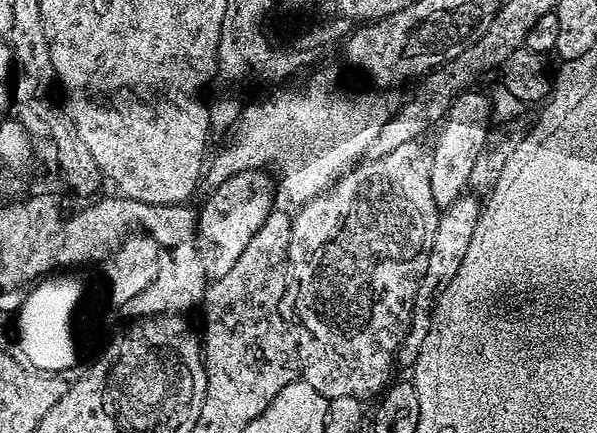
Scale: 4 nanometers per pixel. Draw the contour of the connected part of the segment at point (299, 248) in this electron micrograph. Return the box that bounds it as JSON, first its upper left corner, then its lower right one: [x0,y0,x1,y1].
[289,140,439,399]

